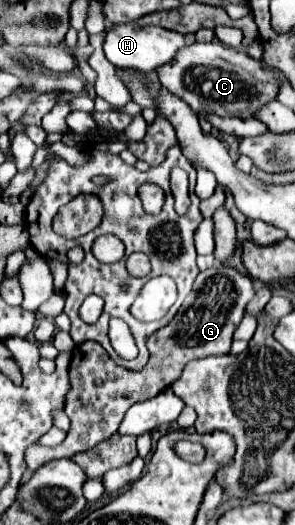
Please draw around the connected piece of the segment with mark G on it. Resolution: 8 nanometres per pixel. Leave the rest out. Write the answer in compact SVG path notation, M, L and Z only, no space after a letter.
M214 265L202 273L198 273L192 293L182 303L176 317L158 333L150 337L150 361L142 371L128 371L122 365L116 365L106 349L96 341L86 341L72 351L70 361L70 391L66 397L66 415L70 417L70 429L66 439L48 449L38 449L32 445L26 449L26 463L32 471L38 465L48 461L70 457L78 451L92 449L100 441L106 441L118 431L126 411L138 403L156 397L166 387L170 387L182 373L184 365L210 355L226 355L230 351L232 333L240 325L244 307L254 297L252 279L234 267L228 265Z

